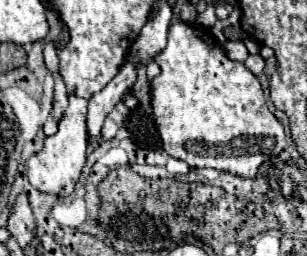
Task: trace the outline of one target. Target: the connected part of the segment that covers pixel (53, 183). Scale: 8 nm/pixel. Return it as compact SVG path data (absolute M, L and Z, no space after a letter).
M72 95L68 109L64 111L58 123L58 133L46 137L44 149L38 155L30 157L28 177L30 177L30 183L38 191L60 195L60 197L68 197L74 191L74 185L80 179L80 173L86 163L86 149L88 149L88 139L90 139L88 127L86 127L86 107L88 107L86 99Z

